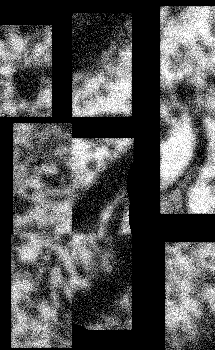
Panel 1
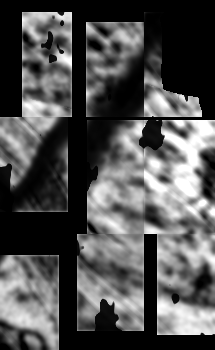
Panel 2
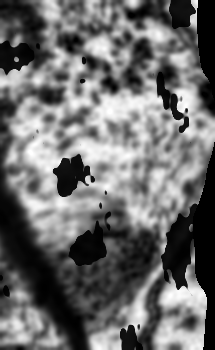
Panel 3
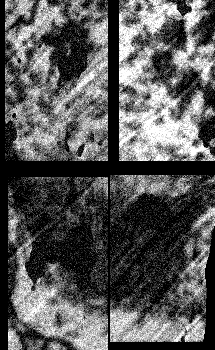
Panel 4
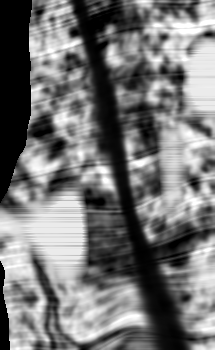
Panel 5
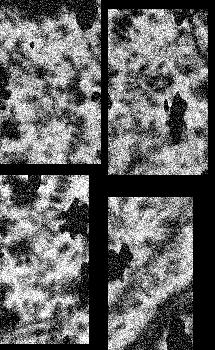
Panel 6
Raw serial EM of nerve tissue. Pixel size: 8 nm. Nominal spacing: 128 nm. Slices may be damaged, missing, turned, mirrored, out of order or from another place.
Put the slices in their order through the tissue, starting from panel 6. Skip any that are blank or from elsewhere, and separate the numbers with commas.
6, 2, 5, 3, 1, 4

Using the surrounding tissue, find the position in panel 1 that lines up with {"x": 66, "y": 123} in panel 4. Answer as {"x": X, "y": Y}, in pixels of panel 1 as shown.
{"x": 73, "y": 190}

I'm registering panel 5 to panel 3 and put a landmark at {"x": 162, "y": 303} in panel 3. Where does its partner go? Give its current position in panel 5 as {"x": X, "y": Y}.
{"x": 39, "y": 265}

